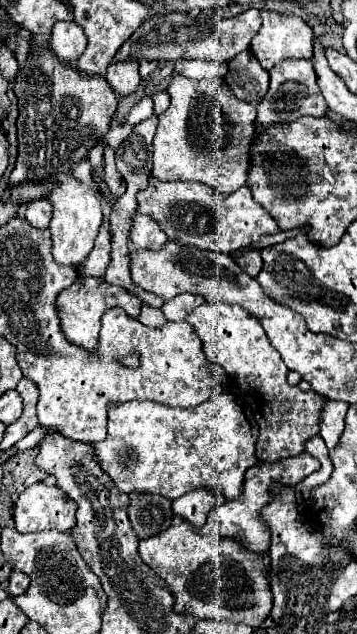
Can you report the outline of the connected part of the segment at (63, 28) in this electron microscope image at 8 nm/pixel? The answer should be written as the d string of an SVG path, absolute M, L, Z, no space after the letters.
M58 21L52 29L52 49L62 61L76 61L86 49L86 35L74 21Z

